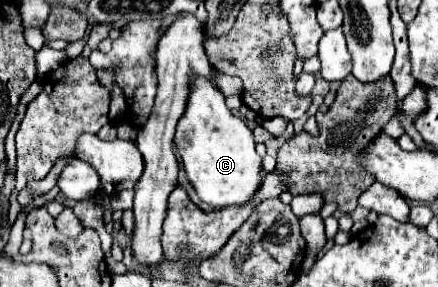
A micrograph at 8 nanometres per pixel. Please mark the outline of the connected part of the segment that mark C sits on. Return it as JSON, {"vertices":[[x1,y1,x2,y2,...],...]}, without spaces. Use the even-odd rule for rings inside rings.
{"vertices":[[197,76,189,86,187,108,175,132,175,148,197,196,213,208,245,204,263,182,261,158,255,152,253,132,241,118,231,114,225,106,223,92,203,76]]}

